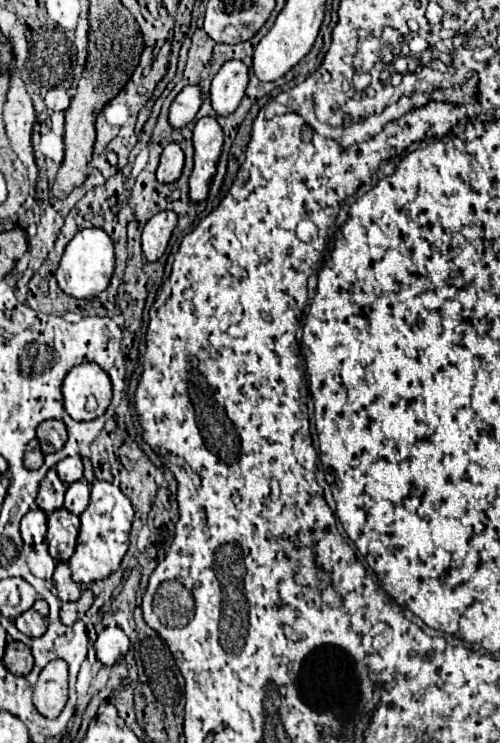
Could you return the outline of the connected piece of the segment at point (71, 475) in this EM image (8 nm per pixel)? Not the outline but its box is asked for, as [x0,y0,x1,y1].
[56,457,84,485]

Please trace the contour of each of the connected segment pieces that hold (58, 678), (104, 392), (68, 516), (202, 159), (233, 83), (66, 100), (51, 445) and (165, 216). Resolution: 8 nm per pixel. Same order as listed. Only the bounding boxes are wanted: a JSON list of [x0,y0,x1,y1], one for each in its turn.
[[34,661,68,719],[64,363,112,421],[46,507,80,561],[190,117,224,201],[210,59,250,115],[44,89,72,111],[36,419,68,453],[142,211,178,261]]

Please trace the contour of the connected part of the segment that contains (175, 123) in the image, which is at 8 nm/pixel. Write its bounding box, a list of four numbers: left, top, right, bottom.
[170,85,204,129]

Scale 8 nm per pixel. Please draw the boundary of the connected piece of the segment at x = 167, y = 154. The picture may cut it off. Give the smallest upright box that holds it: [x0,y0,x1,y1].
[156,143,184,183]

